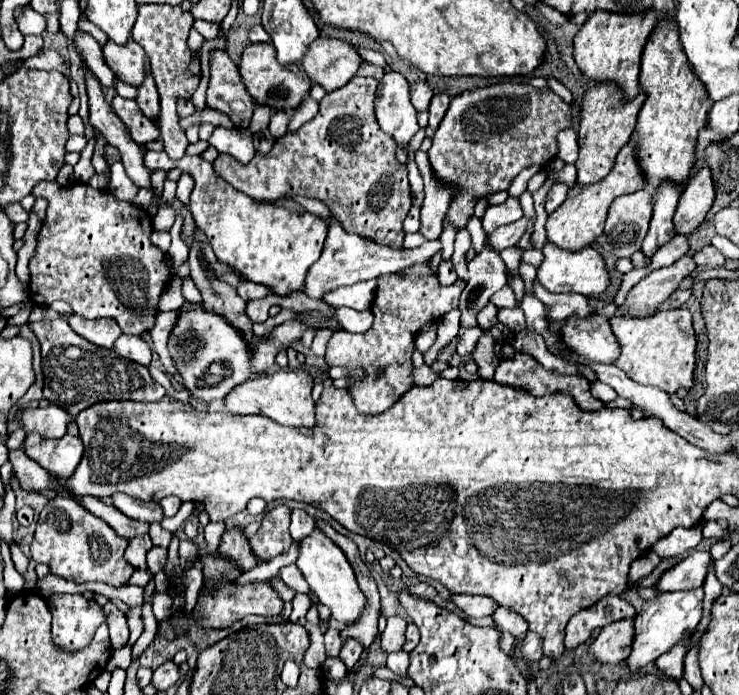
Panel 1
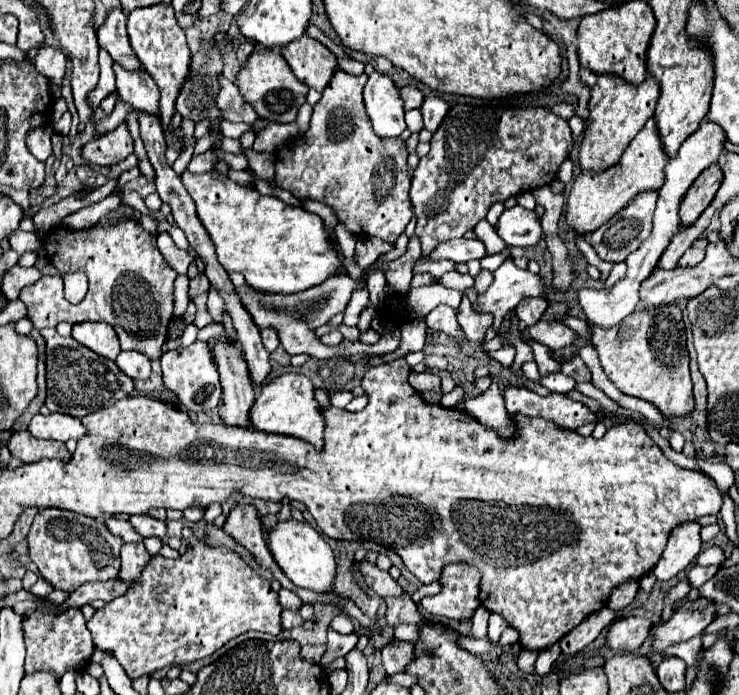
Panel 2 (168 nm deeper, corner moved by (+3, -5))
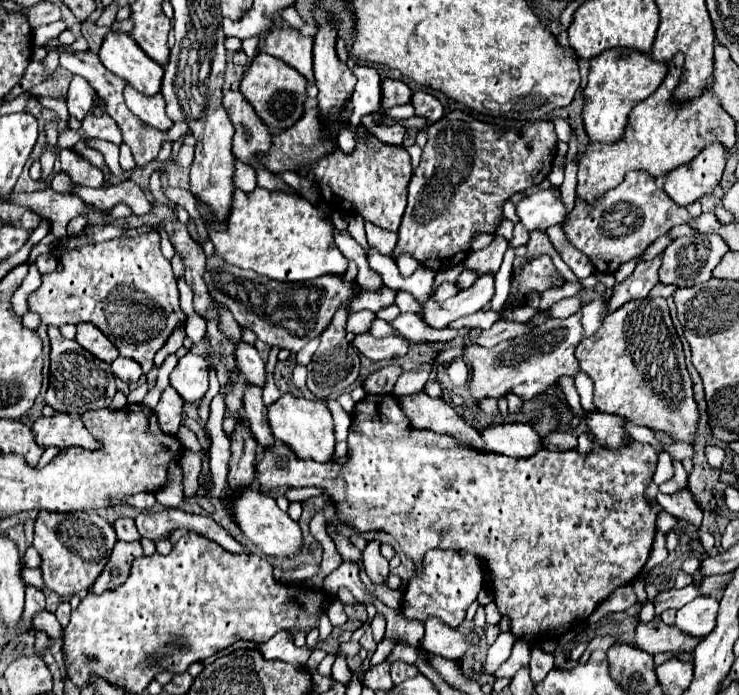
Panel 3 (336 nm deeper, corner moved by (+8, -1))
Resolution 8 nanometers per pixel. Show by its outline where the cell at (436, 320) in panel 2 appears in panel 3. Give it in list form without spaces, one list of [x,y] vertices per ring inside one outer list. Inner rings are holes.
[[[442,282],[442,284],[438,286],[436,294],[434,294],[434,300],[446,300],[446,298],[452,298],[456,292],[458,292],[456,284],[452,284],[452,282]]]

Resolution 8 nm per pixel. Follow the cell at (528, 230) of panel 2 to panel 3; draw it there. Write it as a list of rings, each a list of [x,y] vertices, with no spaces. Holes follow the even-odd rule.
[[[540,190],[532,196],[526,196],[516,206],[518,216],[528,232],[546,230],[548,226],[562,224],[566,218],[566,206],[558,190]]]

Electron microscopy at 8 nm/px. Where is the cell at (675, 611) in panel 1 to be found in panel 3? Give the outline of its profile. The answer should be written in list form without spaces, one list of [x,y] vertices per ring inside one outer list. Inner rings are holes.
[[[700,596],[676,612],[676,626],[690,636],[706,636],[714,630],[718,614],[718,600]]]

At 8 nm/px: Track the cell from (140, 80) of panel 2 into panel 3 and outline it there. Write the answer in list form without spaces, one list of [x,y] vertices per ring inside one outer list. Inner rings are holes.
[[[130,84],[126,86],[124,90],[124,98],[126,98],[126,104],[130,108],[130,112],[134,116],[138,116],[144,124],[156,128],[156,130],[170,130],[174,126],[174,122],[166,116],[166,110],[164,110],[164,98],[160,94],[156,96],[144,96],[140,94],[136,88],[132,88]]]

